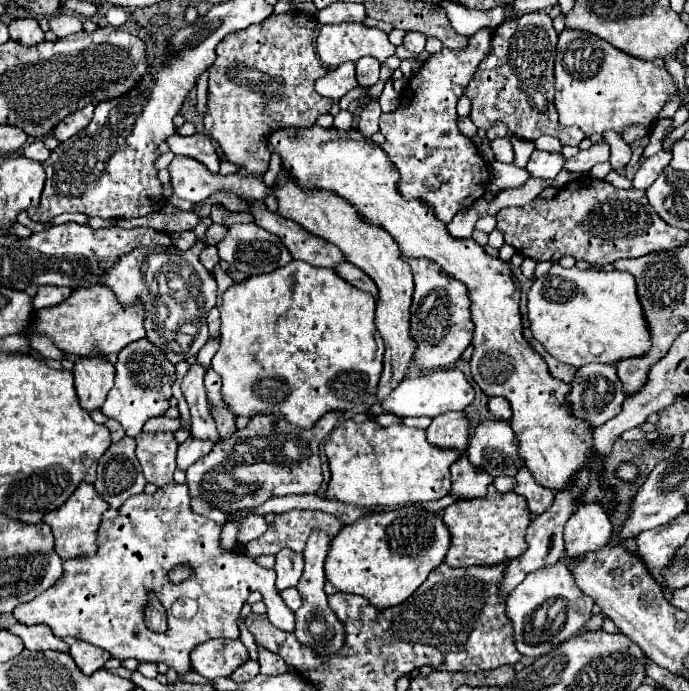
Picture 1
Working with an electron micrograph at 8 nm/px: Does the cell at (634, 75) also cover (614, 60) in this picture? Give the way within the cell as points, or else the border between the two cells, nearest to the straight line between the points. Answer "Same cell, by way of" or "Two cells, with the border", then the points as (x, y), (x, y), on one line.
Same cell, by way of (620, 72)

